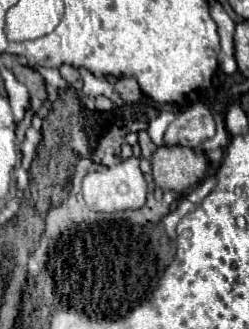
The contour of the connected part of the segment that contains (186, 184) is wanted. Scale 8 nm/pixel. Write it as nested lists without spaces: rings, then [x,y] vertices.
[[[163,145],[151,157],[155,185],[163,191],[187,191],[195,187],[203,179],[207,165],[209,159],[203,151],[179,145]]]

